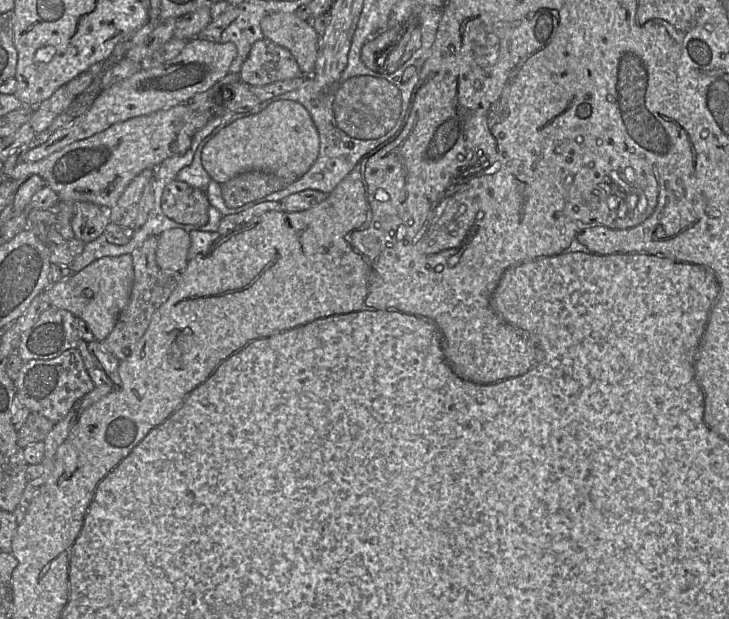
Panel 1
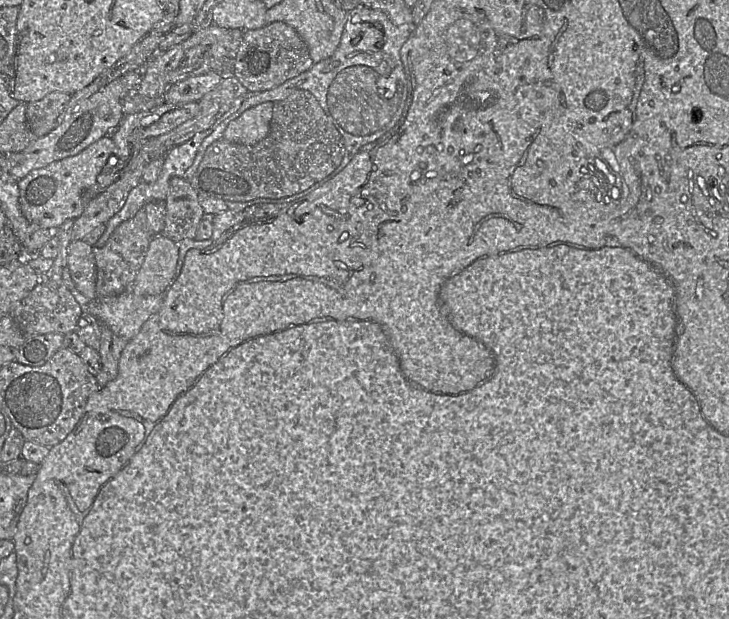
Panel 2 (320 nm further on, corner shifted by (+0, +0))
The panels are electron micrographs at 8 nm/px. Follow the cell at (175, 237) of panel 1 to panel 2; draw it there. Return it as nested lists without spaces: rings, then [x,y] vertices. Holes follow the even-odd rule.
[[[155,235],[130,289],[138,295],[164,295],[171,286],[179,259],[179,245]]]

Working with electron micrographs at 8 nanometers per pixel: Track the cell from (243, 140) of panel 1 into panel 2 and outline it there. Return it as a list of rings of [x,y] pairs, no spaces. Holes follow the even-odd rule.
[[[264,102],[249,108],[229,123],[224,131],[223,139],[244,145],[260,142],[270,131],[273,107],[273,102]]]

